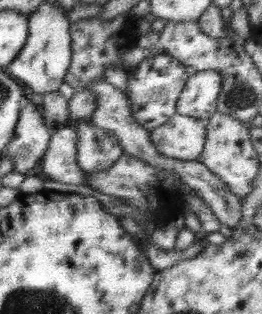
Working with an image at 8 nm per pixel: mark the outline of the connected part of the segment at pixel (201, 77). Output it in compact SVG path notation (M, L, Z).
M197 71L187 79L185 88L177 100L176 112L201 120L209 120L216 111L219 92L221 92L219 71Z

